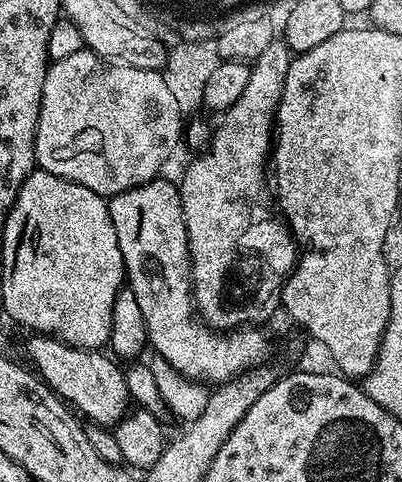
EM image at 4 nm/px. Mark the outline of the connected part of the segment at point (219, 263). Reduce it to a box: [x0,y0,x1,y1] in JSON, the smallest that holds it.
[179,38,294,330]

